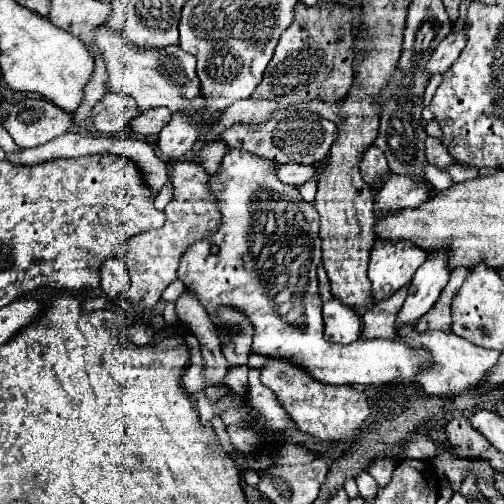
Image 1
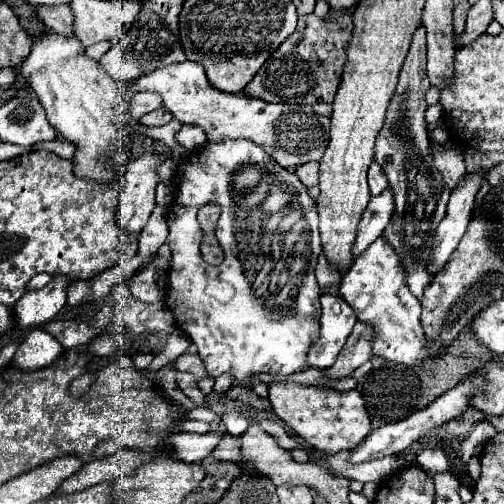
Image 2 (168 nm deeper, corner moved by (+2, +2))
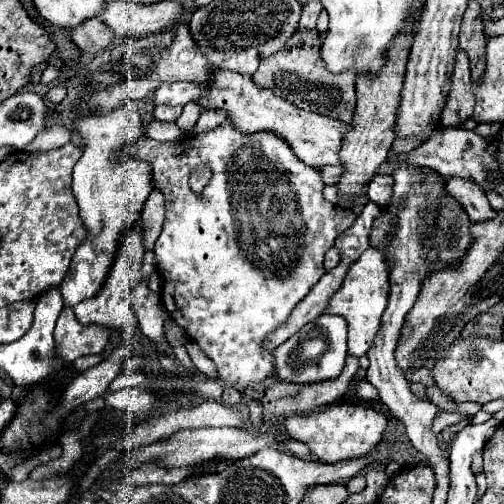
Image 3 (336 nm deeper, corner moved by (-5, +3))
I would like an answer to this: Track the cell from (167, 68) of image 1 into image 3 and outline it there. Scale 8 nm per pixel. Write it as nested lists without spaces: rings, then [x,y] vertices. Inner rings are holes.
[[[214,71],[212,79],[204,85],[204,95],[196,103],[200,105],[202,111],[224,111],[228,115],[228,121],[242,135],[252,135],[260,131],[278,135],[280,139],[284,139],[284,143],[288,143],[294,155],[308,167],[338,165],[338,149],[344,131],[348,131],[348,123],[324,117],[314,111],[300,109],[294,103],[272,95],[272,91],[256,87],[252,83],[252,77],[248,75],[232,71]]]

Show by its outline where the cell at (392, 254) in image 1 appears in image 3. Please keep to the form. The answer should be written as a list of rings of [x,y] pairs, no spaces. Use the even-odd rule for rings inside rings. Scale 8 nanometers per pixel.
[[[368,247],[364,255],[348,269],[346,279],[342,281],[342,287],[336,291],[336,295],[330,299],[330,305],[326,313],[338,313],[346,317],[348,321],[348,353],[362,357],[370,351],[374,337],[380,331],[382,315],[388,305],[390,295],[390,273],[384,263],[384,255],[376,247]]]

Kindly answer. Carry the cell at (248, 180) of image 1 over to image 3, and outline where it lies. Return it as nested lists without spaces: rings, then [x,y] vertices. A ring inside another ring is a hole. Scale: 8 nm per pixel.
[[[228,121],[220,123],[214,131],[208,131],[204,135],[196,135],[192,139],[182,139],[180,143],[156,143],[148,137],[142,137],[140,143],[136,145],[126,145],[124,157],[132,157],[138,155],[140,159],[148,161],[152,165],[152,179],[154,179],[154,187],[158,187],[164,197],[166,197],[166,219],[164,219],[164,227],[162,233],[154,245],[156,255],[158,255],[158,271],[162,275],[162,301],[166,311],[170,313],[170,317],[186,331],[186,335],[190,339],[194,339],[200,349],[216,363],[218,367],[218,377],[224,381],[224,385],[228,387],[250,387],[250,385],[258,385],[262,381],[266,381],[268,377],[274,375],[276,371],[276,363],[274,363],[274,351],[264,347],[264,339],[276,331],[278,327],[282,327],[288,321],[288,315],[294,311],[294,307],[300,303],[300,299],[304,299],[304,295],[308,295],[308,291],[318,283],[318,279],[326,273],[324,271],[324,253],[334,247],[334,241],[340,233],[344,233],[356,219],[354,213],[344,213],[340,211],[336,205],[328,203],[322,197],[322,189],[324,183],[320,179],[318,169],[308,167],[304,163],[300,163],[300,159],[296,159],[296,155],[292,155],[290,147],[286,143],[282,143],[282,139],[278,135],[240,135],[238,131],[232,131],[232,125]],[[200,165],[208,165],[212,171],[212,177],[208,181],[208,185],[202,189],[200,195],[196,195],[190,189],[190,175],[196,167]]]

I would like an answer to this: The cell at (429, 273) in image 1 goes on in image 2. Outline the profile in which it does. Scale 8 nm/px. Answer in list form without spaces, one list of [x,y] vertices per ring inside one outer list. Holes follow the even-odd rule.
[[[479,168],[467,174],[467,180],[463,180],[457,188],[453,188],[445,218],[437,226],[433,240],[433,262],[429,264],[431,276],[435,276],[445,266],[445,262],[457,248],[459,240],[463,238],[471,220],[471,212],[475,208],[475,196],[485,180],[487,180],[487,170]]]

